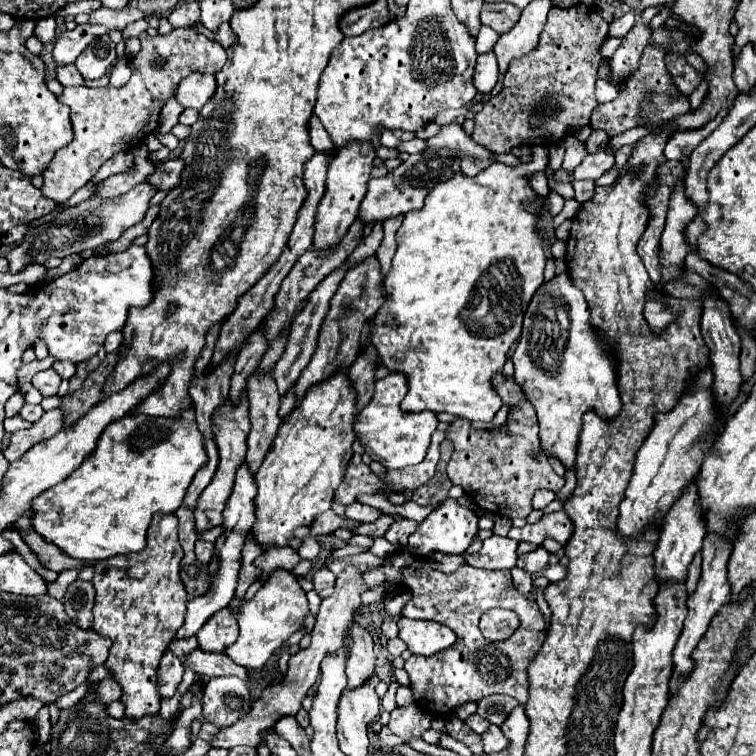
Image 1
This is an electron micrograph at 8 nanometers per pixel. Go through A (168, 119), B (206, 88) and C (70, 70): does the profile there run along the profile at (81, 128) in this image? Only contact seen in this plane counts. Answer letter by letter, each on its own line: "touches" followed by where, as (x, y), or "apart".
A: touches (161, 110)
B: touches (189, 74)
C: touches (73, 86)

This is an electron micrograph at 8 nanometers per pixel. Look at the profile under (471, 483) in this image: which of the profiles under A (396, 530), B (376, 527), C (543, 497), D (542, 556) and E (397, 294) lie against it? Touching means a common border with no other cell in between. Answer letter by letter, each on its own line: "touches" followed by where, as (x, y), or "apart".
A: apart
B: apart
C: touches (536, 491)
D: apart
E: touches (494, 389)

